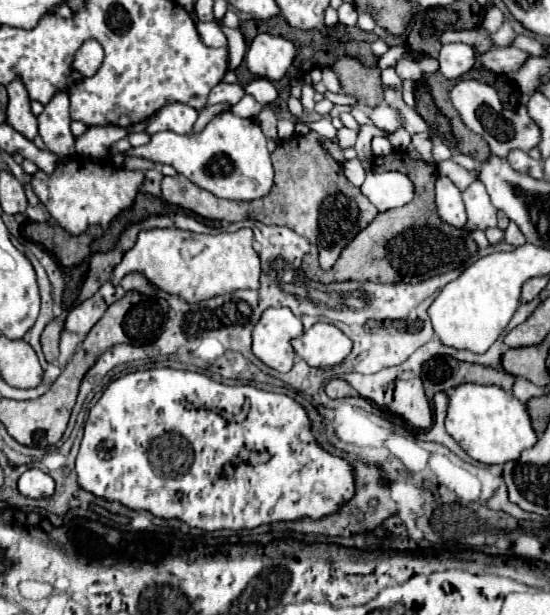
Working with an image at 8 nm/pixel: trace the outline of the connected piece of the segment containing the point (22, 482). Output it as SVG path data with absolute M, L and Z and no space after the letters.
M29 468L19 478L19 492L29 498L49 498L55 494L55 480L39 468Z

